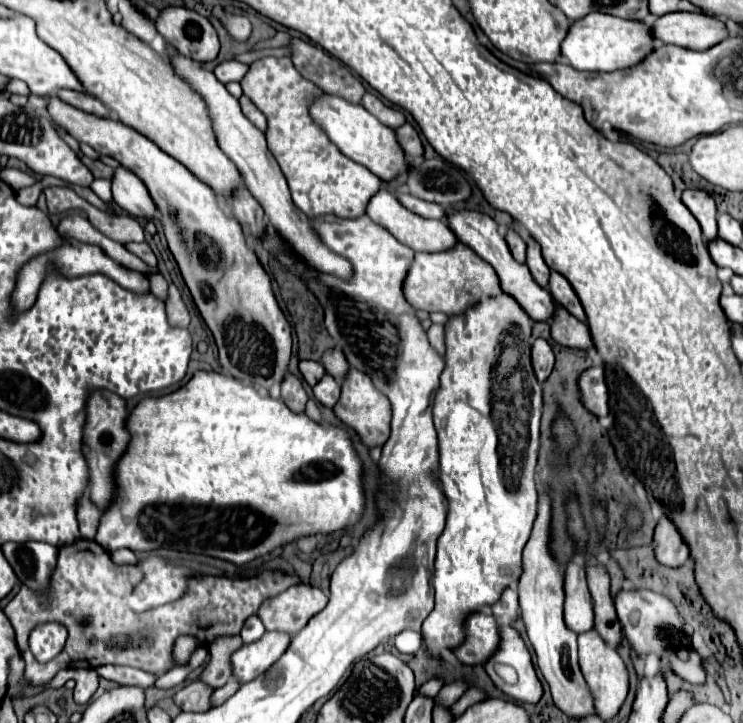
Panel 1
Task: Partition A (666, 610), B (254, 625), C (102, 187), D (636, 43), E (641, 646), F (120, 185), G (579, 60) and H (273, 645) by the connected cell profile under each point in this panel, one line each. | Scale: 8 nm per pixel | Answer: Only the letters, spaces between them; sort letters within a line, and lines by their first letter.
A E
B
C
D G
F
H

